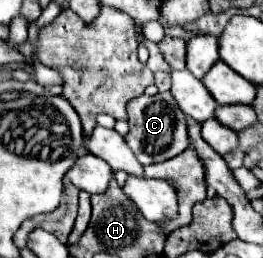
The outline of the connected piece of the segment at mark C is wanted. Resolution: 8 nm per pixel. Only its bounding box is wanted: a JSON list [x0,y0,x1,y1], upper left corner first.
[125,91,189,165]

